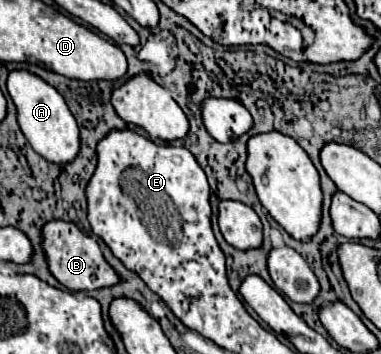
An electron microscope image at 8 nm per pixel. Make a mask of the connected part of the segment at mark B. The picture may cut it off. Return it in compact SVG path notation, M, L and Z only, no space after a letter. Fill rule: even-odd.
M48 221L42 227L42 249L48 261L50 273L72 291L90 291L98 287L110 287L118 281L114 269L104 261L98 243L82 233L74 223L68 221Z

